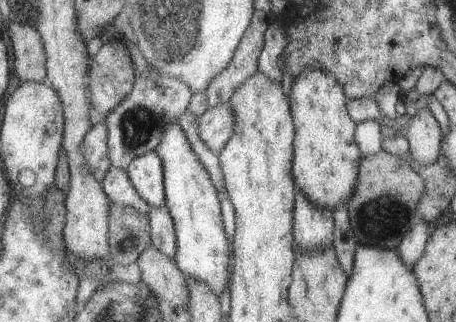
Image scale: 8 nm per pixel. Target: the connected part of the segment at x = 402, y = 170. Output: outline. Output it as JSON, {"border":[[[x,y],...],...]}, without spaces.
{"border":[[[383,149],[378,154],[362,156],[357,186],[347,202],[351,229],[358,244],[398,250],[403,238],[420,220],[418,206],[425,186],[423,178],[404,156],[389,154]]]}

